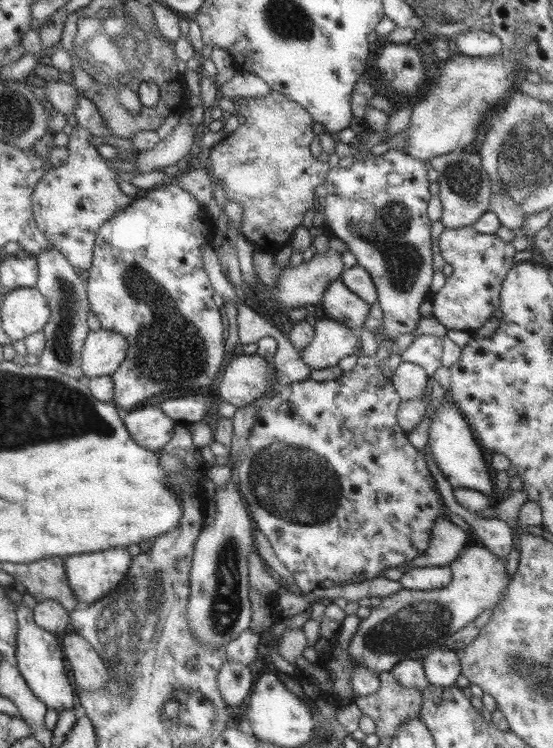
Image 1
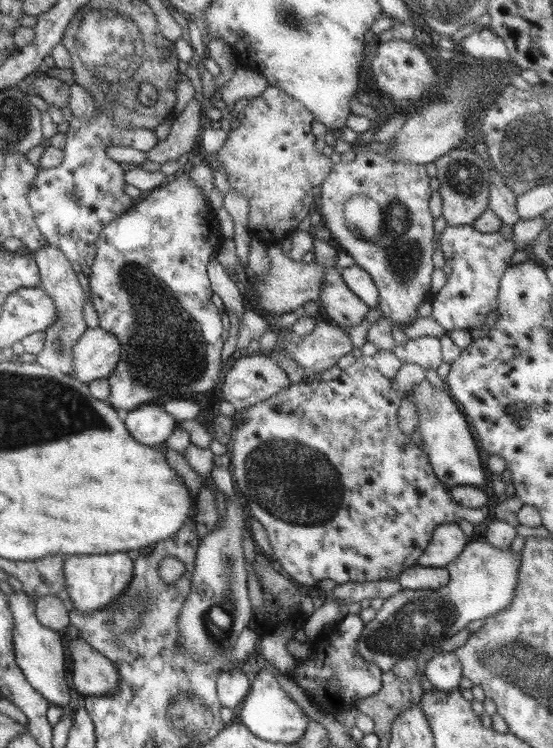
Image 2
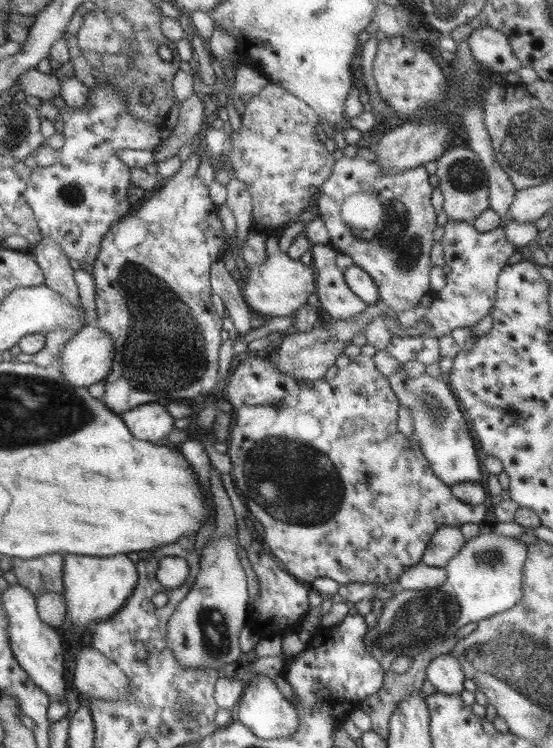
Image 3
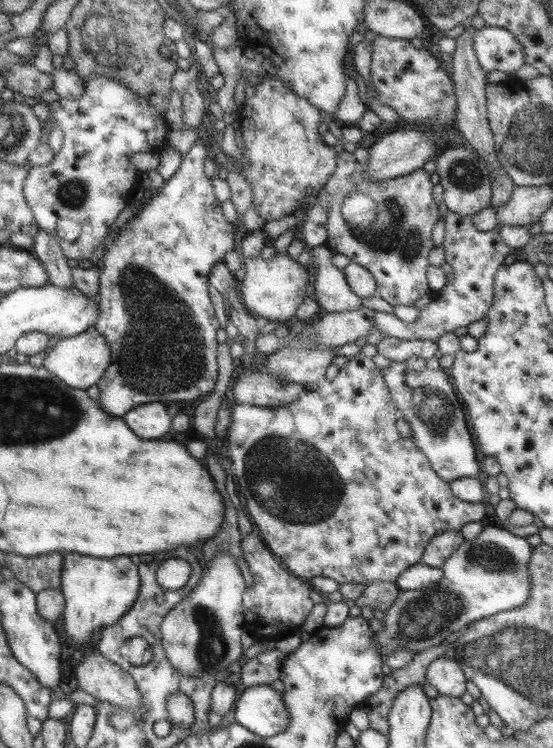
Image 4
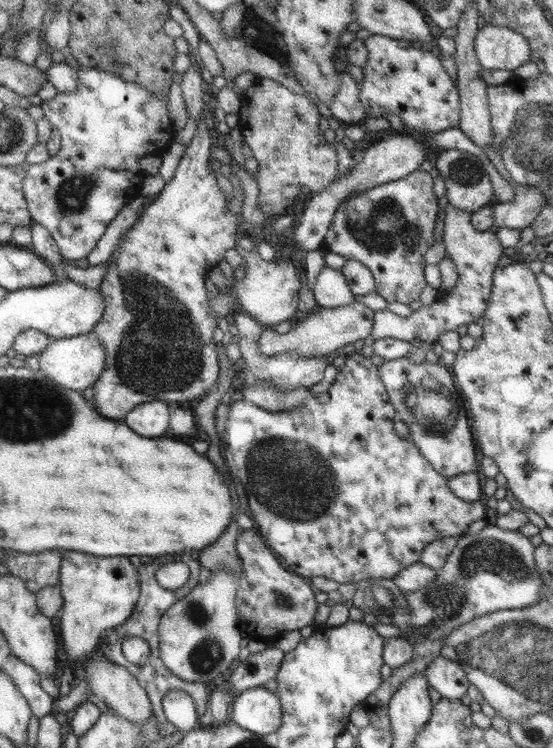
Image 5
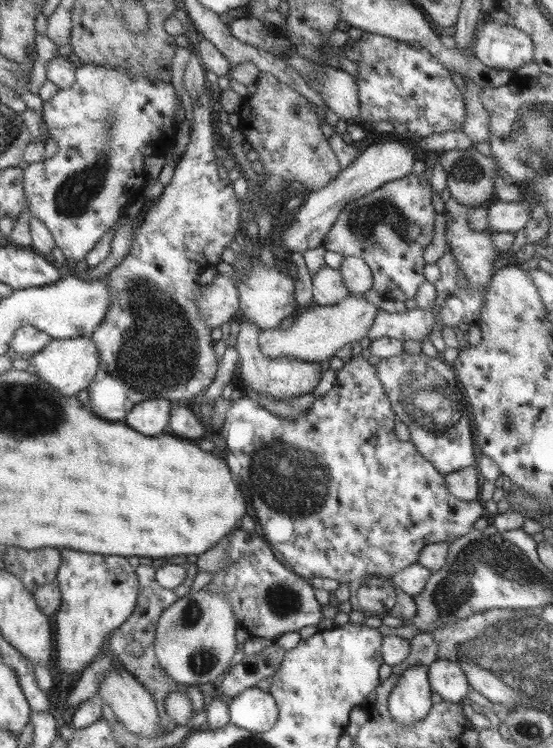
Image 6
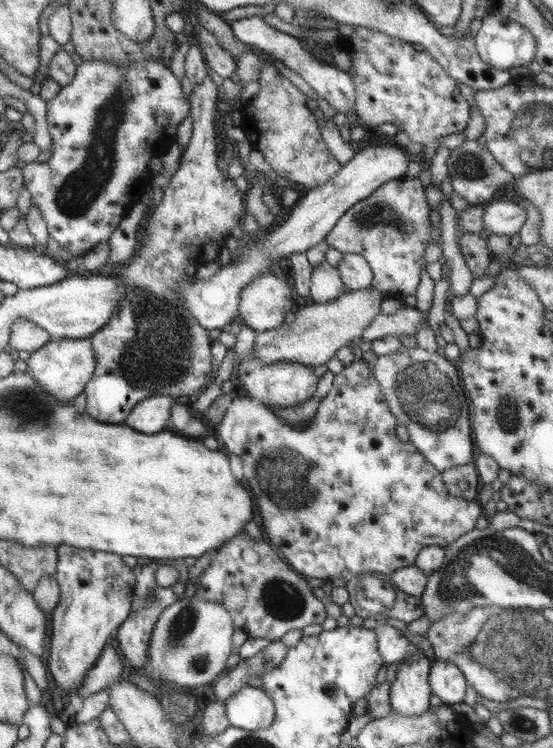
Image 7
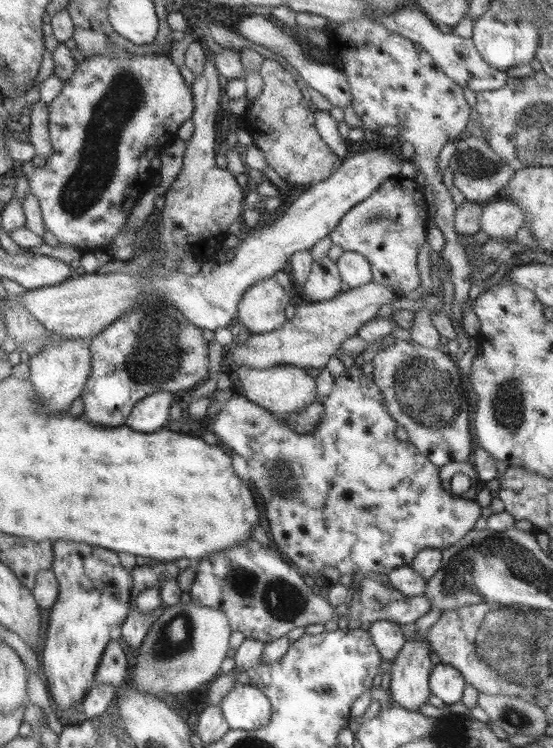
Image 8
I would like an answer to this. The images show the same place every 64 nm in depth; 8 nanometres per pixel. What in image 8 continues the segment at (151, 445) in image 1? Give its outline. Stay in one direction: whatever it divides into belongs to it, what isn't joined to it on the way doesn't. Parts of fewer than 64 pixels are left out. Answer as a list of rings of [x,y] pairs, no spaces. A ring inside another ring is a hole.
[[[163,391],[145,395],[132,406],[124,426],[137,433],[151,433],[162,429],[169,417],[171,403],[176,399],[179,397]]]

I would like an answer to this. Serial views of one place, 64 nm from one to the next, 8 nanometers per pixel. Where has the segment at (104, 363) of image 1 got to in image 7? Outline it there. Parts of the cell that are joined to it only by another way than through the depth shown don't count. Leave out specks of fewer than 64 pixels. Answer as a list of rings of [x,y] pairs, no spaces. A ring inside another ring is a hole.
[[[51,339],[38,350],[23,357],[28,374],[34,381],[49,395],[66,403],[71,403],[78,394],[84,392],[95,367],[90,339]]]

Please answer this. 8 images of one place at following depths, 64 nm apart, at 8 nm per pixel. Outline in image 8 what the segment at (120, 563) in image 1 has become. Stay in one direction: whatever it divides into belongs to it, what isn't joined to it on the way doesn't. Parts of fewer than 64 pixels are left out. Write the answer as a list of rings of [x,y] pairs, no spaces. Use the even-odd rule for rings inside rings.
[[[59,540],[59,542],[53,541],[52,549],[53,561],[51,564],[51,570],[58,582],[58,595],[49,611],[47,633],[45,634],[45,645],[43,646],[43,653],[41,654],[40,674],[44,674],[42,676],[45,680],[45,686],[48,690],[50,698],[53,702],[55,702],[55,704],[60,706],[62,710],[67,710],[67,708],[75,709],[73,707],[74,702],[81,702],[82,698],[86,695],[86,692],[91,688],[91,686],[93,686],[92,682],[95,669],[99,664],[103,650],[105,650],[107,643],[111,641],[111,630],[113,630],[116,626],[121,627],[122,622],[128,615],[128,610],[131,605],[129,602],[133,599],[133,594],[131,592],[132,573],[129,570],[125,570],[125,568],[121,566],[116,552],[113,552],[112,550],[105,550],[99,546],[91,546],[89,544],[85,546],[85,544],[81,544],[79,542]]]

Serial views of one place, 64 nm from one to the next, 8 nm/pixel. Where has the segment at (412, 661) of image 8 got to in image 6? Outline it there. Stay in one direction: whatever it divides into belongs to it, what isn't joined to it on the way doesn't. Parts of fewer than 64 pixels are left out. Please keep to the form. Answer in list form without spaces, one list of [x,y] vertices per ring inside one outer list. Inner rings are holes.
[[[418,663],[406,668],[389,693],[388,713],[398,724],[412,726],[429,712],[432,692],[427,676],[428,666]]]

